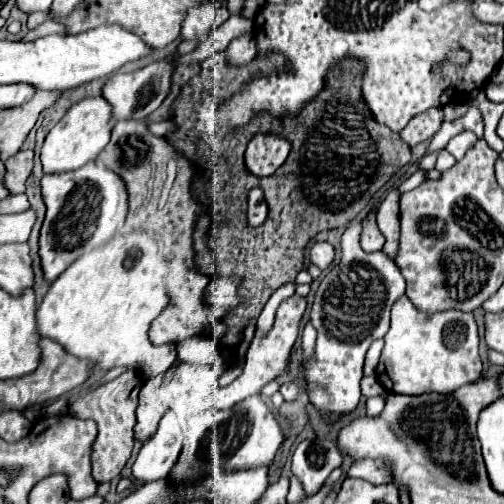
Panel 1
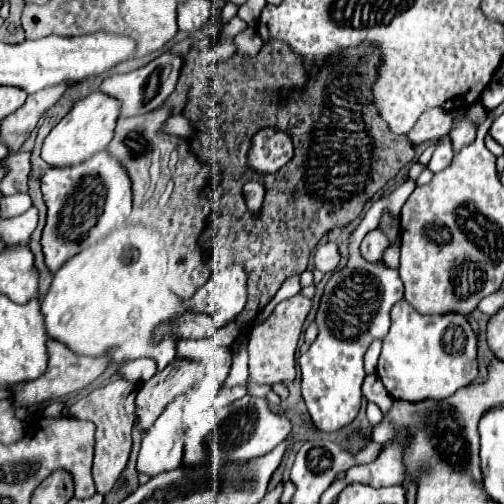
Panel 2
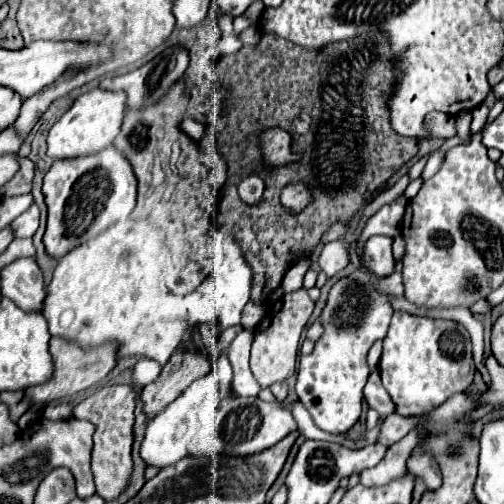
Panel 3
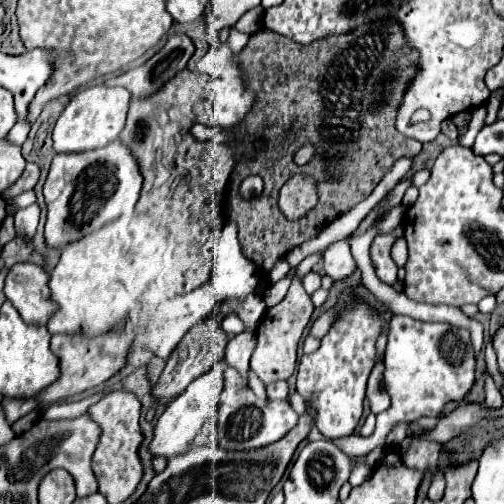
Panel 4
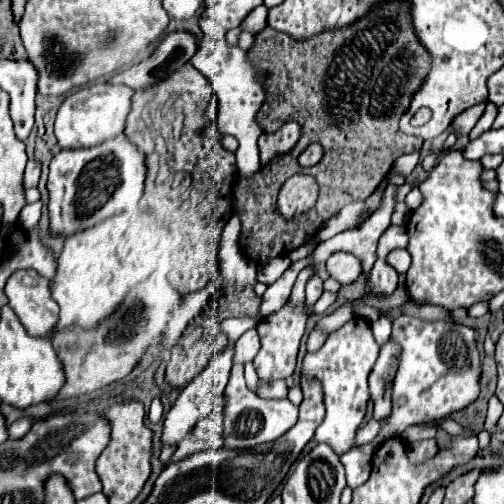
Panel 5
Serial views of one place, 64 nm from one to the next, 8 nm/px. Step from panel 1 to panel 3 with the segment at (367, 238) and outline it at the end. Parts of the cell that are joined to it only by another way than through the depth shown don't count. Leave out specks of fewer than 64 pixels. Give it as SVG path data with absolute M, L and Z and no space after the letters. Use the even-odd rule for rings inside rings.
M372 236L366 240L366 264L382 278L394 272L394 258L392 258L392 238L388 236Z

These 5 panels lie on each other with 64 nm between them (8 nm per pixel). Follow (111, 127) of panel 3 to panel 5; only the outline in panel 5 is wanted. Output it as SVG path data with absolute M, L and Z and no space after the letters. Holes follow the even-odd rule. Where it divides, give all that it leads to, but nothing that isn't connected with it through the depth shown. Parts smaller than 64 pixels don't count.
M94 84L84 90L78 90L70 94L62 106L58 108L56 122L54 122L54 134L58 138L60 148L88 148L102 144L104 140L110 140L112 136L118 136L124 130L126 116L130 112L130 98L134 90L120 84Z

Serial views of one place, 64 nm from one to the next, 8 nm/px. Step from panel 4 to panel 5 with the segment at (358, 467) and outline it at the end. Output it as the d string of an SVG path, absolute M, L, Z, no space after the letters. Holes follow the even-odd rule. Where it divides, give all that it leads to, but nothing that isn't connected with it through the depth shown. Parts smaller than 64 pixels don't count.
M353 448L342 455L340 460L344 465L348 484L349 482L355 482L355 488L357 488L368 480L372 464L370 459L358 448Z

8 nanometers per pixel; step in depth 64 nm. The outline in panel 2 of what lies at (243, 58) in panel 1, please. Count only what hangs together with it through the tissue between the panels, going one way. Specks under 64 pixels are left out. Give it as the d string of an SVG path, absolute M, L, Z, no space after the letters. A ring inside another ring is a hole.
M247 27L243 32L239 33L234 42L237 46L236 53L244 54L244 56L254 56L258 54L258 50L263 45L263 41L257 30L252 27Z

